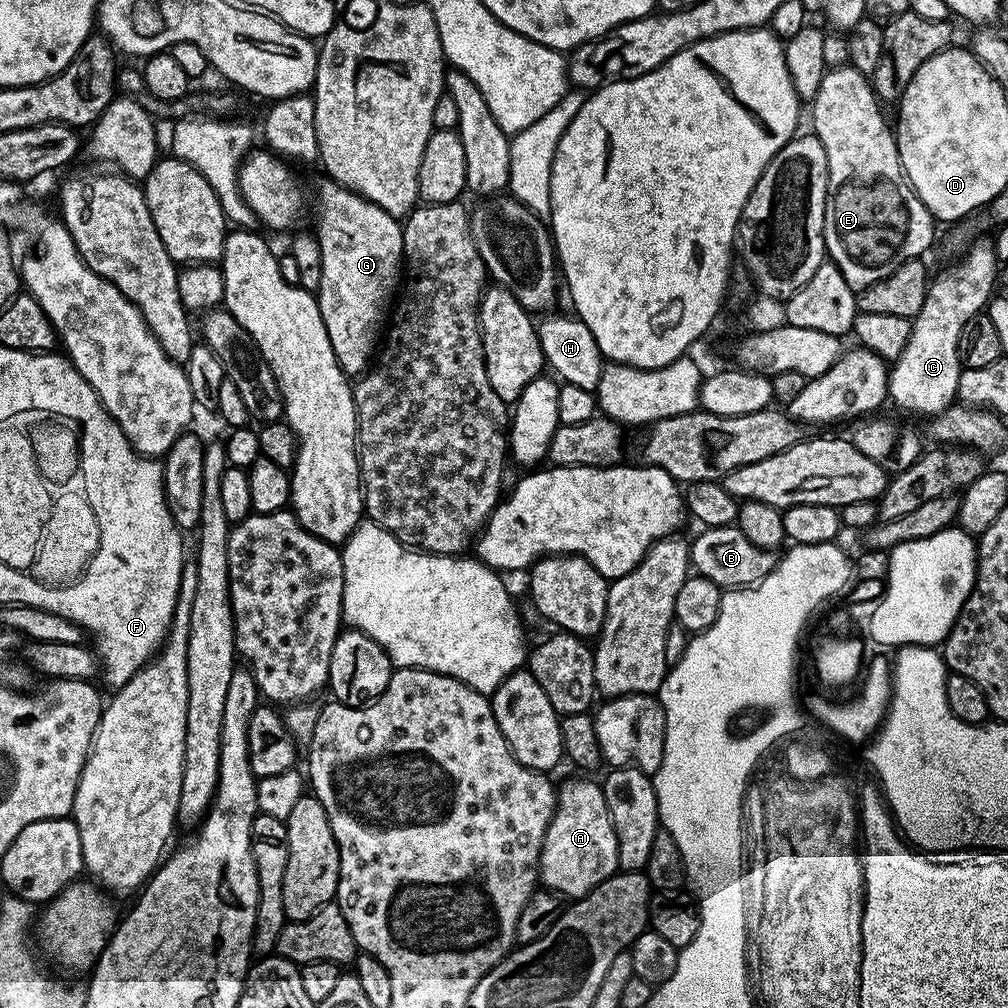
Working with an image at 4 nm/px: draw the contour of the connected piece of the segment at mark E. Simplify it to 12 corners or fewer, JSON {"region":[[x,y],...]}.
{"region":[[869,77],[810,102],[824,250],[857,290],[923,257],[934,218]]}

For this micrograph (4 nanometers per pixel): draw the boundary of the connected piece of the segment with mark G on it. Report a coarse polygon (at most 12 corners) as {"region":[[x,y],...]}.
{"region":[[324,182],[322,322],[368,371],[402,284],[397,217]]}

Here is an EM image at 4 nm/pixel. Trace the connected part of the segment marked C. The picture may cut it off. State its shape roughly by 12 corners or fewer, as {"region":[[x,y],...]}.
{"region":[[991,239],[931,277],[888,374],[888,400],[952,407],[958,338],[997,291]]}

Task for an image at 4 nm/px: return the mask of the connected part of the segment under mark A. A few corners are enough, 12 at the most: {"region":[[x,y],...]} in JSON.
{"region":[[568,780],[538,880],[588,895],[618,872],[603,787]]}

